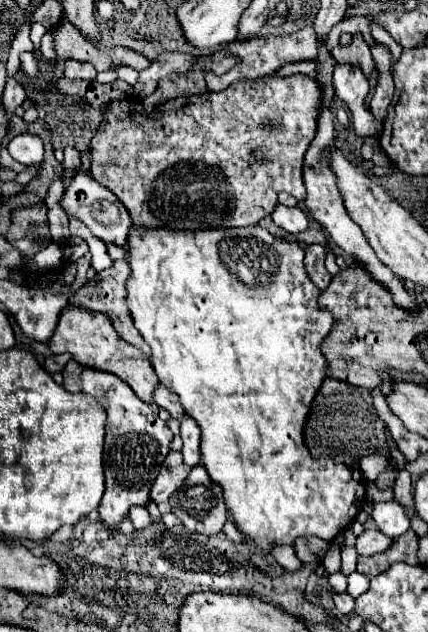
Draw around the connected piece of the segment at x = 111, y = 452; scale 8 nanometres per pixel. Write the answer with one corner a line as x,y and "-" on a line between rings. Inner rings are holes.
66,365
64,387
70,393
80,391
80,393
92,395
108,413
106,445
104,445
106,491
100,501
98,513
110,529
116,529
118,521
128,515
128,507
150,503
148,491
150,491
152,479
156,477
160,463
164,461
164,455
168,455
170,451
172,431
168,429
166,421
158,417
156,403
144,403
142,399
138,399
136,393
120,377
112,373
76,365
68,375
68,365

